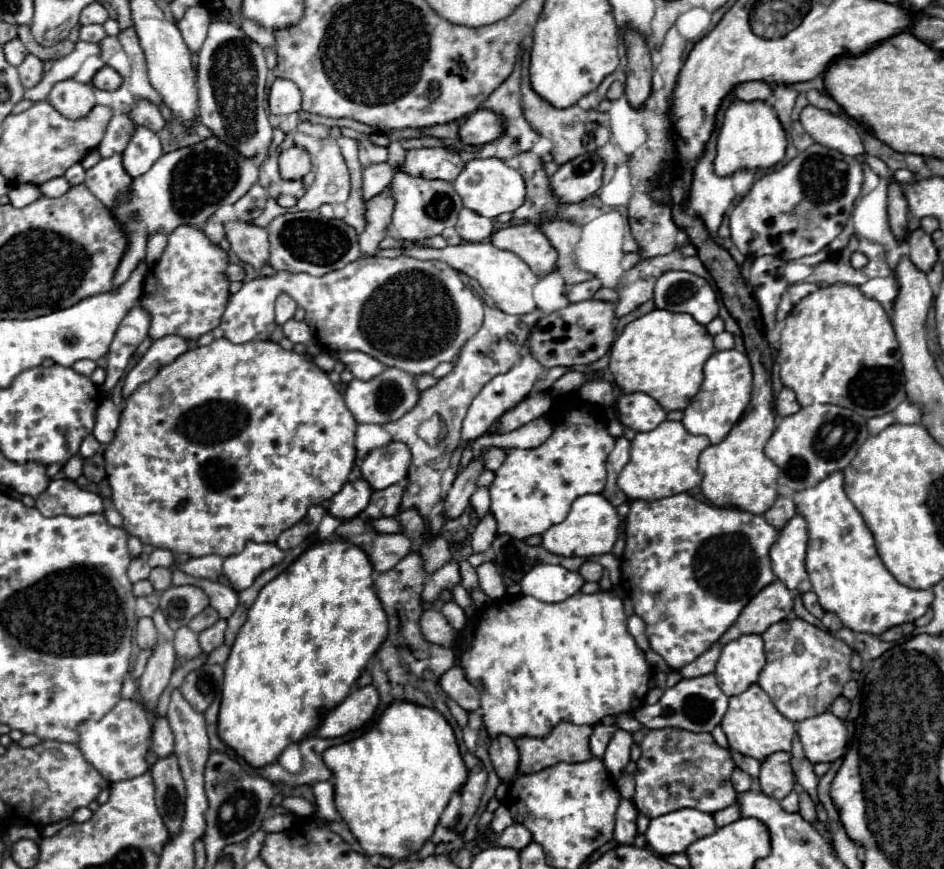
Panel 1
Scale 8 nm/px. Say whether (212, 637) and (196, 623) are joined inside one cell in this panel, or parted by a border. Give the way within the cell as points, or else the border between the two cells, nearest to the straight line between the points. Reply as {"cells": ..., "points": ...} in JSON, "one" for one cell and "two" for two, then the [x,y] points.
{"cells":"two","points":[[198,633],[203,632],[203,630],[206,630],[211,626],[214,626],[215,622],[218,622],[220,619]]}

